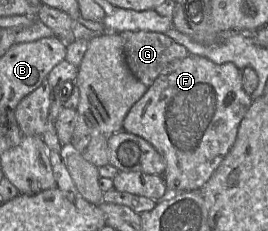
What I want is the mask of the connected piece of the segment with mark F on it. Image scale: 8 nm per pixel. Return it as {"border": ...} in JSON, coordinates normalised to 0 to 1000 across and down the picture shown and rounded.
{"border":[[[709,234],[649,264],[552,377],[474,489],[459,563],[541,602],[608,680],[619,727],[604,762],[623,818],[657,831],[746,827],[866,641],[896,528],[940,437],[907,381],[903,303],[873,273],[806,277],[769,247]]]}

